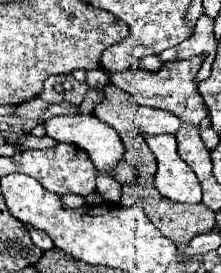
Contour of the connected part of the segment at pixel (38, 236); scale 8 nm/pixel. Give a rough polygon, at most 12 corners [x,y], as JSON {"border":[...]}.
{"border":[[41,230],[31,232],[33,242],[39,246],[43,252],[55,248],[53,240]]}

